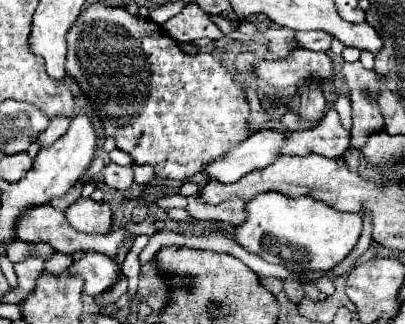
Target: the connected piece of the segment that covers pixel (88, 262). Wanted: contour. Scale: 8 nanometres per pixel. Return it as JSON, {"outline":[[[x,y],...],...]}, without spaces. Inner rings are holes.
{"outline":[[[131,237],[123,241],[123,245],[117,251],[117,261],[103,253],[89,251],[81,261],[75,261],[71,265],[75,273],[79,273],[79,277],[85,279],[85,295],[95,297],[103,291],[109,291],[121,279],[121,263],[125,261],[125,255],[131,251],[131,243]]]}

